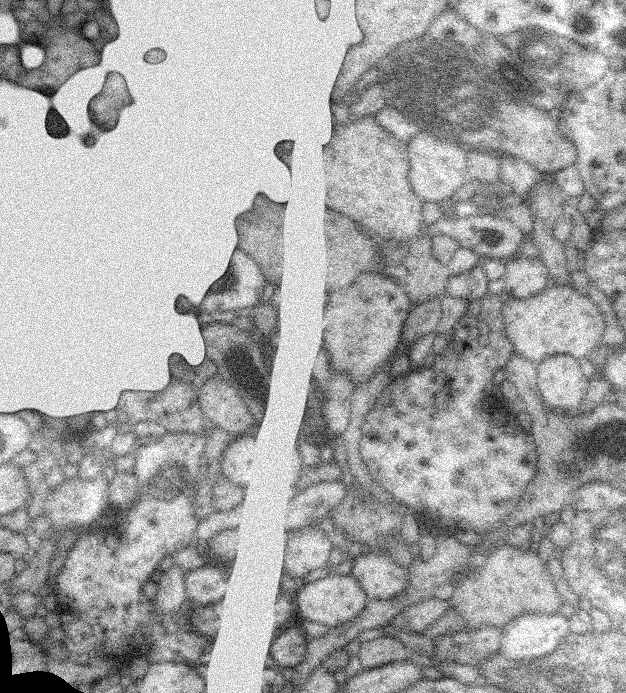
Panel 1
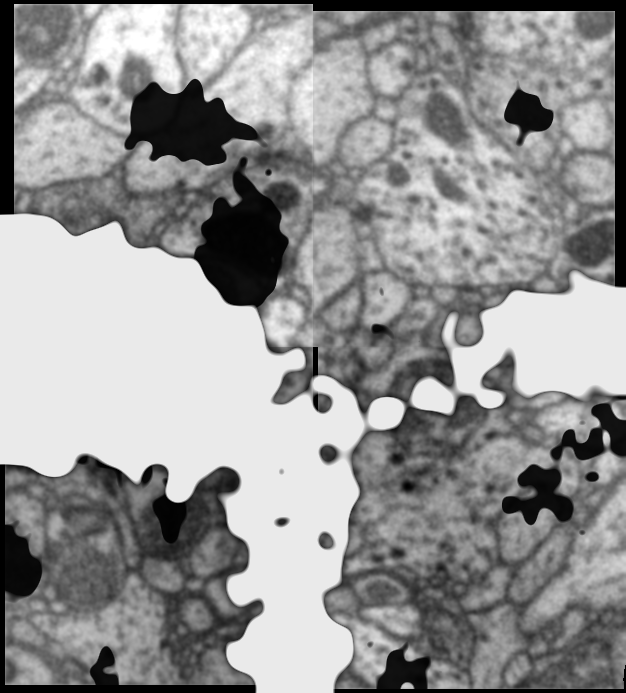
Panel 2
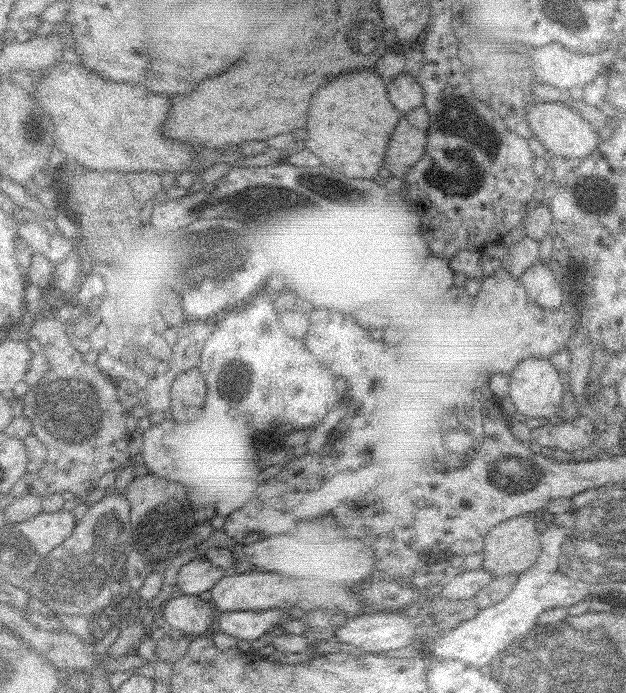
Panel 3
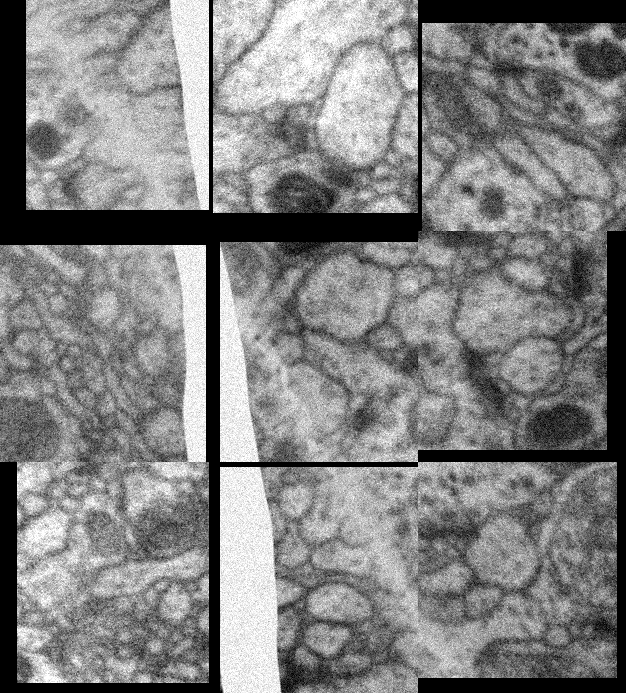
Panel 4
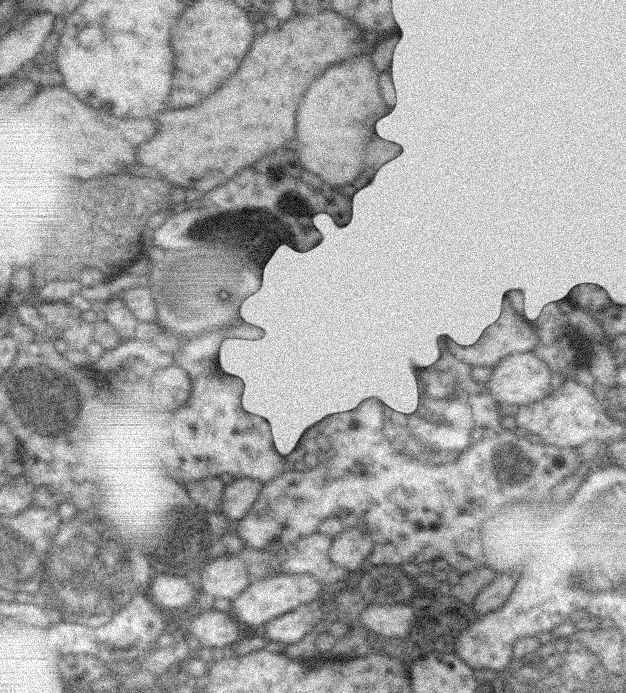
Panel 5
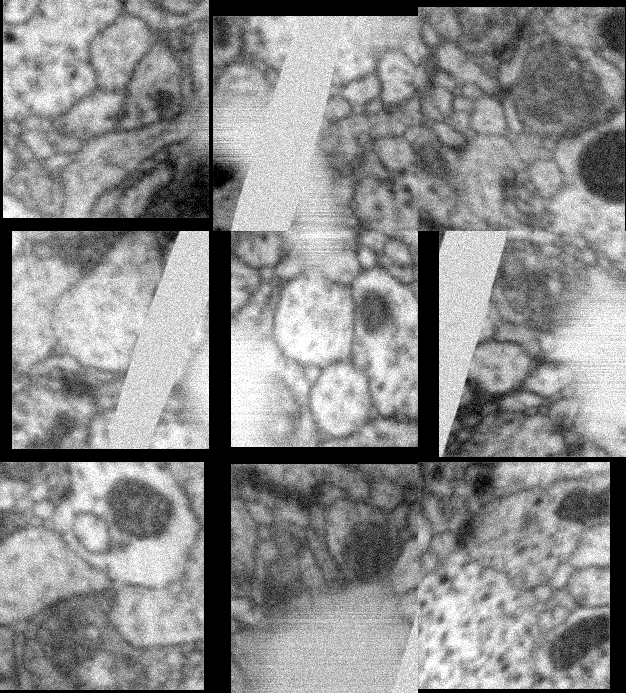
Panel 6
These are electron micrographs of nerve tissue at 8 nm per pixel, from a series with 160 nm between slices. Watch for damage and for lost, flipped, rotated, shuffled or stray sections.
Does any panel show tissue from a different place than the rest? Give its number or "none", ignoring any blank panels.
none

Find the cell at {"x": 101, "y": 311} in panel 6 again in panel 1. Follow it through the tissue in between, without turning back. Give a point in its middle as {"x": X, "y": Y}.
{"x": 361, "y": 173}

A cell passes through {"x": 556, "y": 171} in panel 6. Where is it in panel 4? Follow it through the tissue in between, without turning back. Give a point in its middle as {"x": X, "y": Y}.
{"x": 165, "y": 434}

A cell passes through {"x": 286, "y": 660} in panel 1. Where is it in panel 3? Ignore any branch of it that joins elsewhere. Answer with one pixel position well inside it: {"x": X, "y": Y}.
{"x": 248, "y": 625}

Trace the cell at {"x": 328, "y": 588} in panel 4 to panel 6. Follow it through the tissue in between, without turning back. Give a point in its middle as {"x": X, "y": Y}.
{"x": 498, "y": 367}

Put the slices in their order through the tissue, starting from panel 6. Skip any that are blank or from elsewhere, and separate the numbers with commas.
6, 2, 5, 3, 4, 1

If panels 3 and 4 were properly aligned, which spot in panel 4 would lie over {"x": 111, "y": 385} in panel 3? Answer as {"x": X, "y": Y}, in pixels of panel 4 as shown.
{"x": 55, "y": 409}

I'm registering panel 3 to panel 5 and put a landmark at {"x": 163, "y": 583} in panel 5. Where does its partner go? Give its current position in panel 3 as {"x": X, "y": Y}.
{"x": 141, "y": 575}

